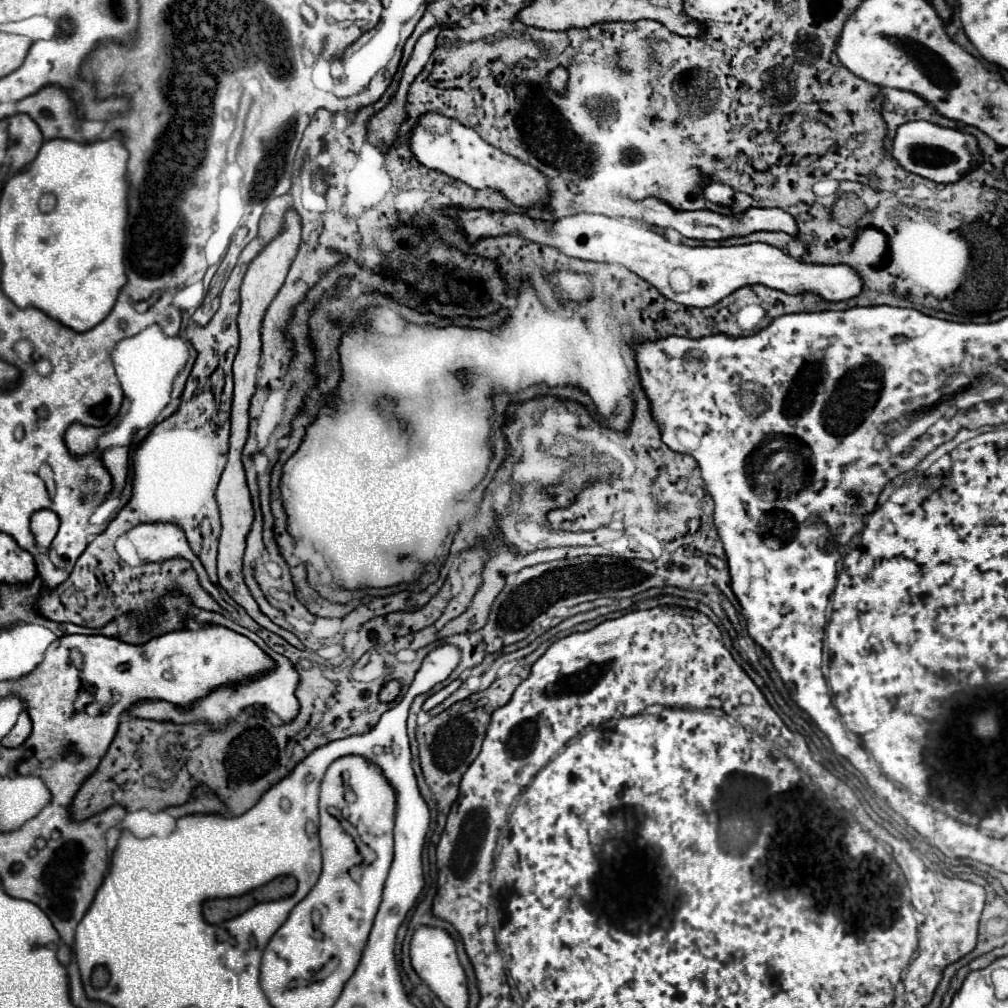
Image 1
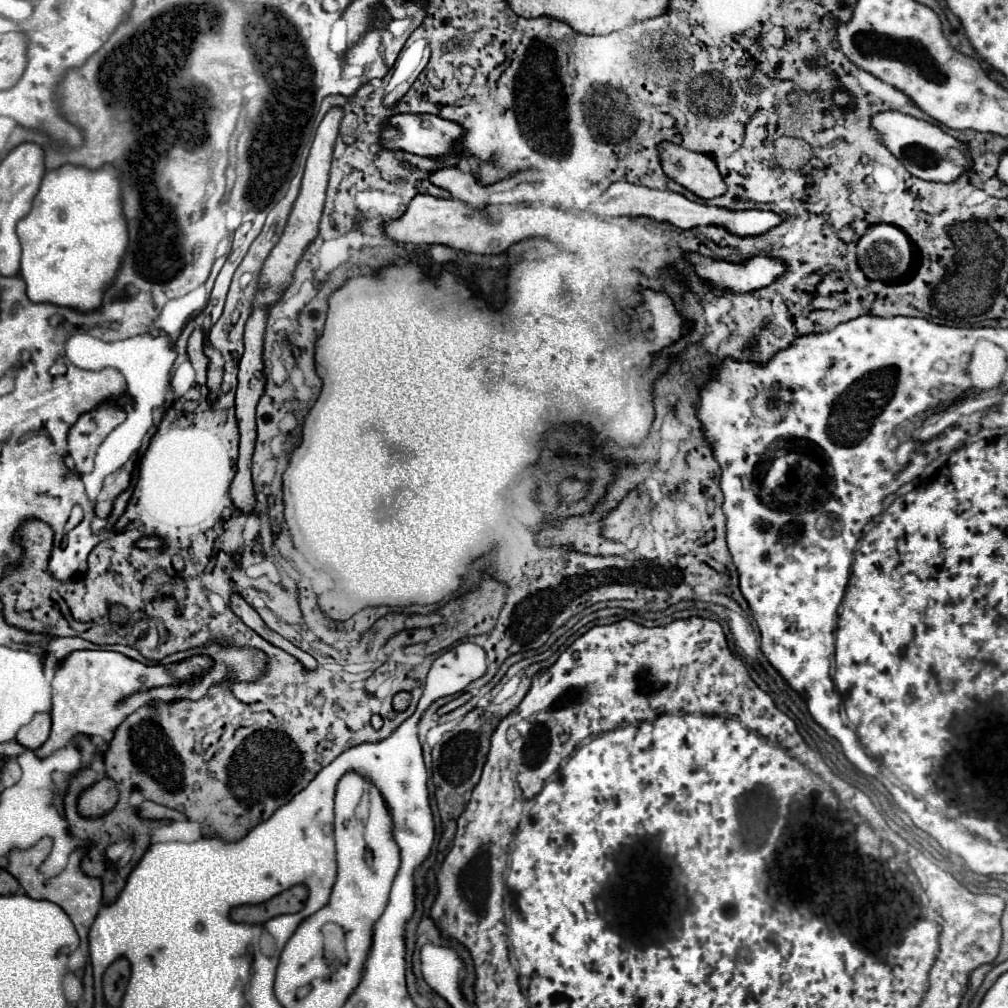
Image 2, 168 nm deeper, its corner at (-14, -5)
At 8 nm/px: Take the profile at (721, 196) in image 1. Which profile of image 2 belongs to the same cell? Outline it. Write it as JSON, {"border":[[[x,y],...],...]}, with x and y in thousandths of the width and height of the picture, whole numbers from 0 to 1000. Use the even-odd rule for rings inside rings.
{"border":[[[660,141],[654,147],[660,173],[686,188],[689,194],[703,198],[721,190],[721,183],[703,155],[680,149],[666,141]]]}

